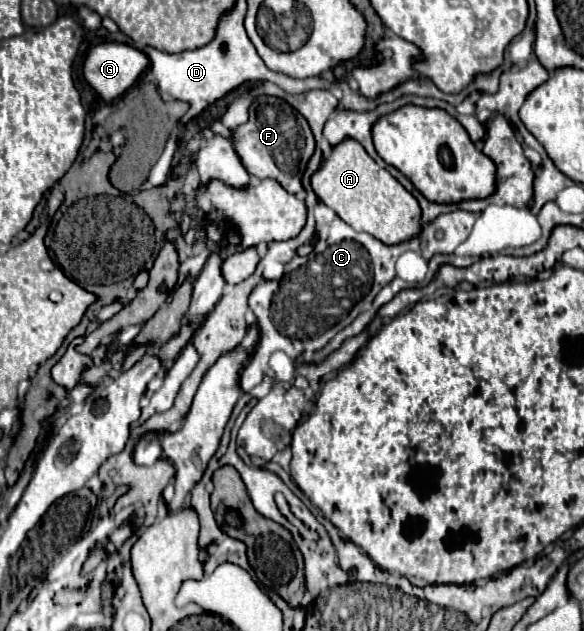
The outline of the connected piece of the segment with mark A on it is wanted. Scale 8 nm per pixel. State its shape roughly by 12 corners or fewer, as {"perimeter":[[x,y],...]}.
{"perimeter":[[354,139],[312,175],[318,199],[384,245],[422,231],[418,201]]}

